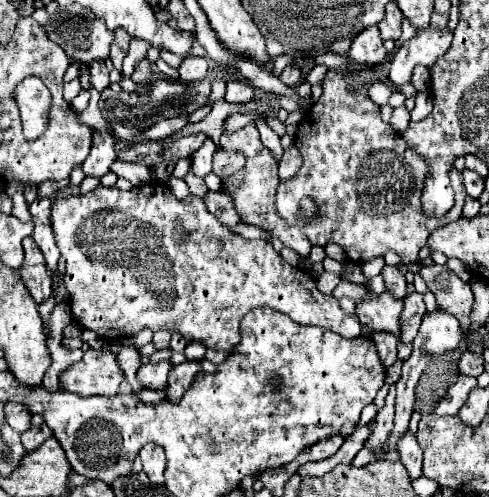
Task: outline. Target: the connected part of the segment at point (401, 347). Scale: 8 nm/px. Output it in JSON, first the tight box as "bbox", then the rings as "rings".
{"bbox":[356,292,412,360],"rings":[[[370,292],[368,300],[362,300],[356,306],[356,316],[360,318],[360,324],[366,328],[394,334],[398,338],[398,358],[406,360],[412,352],[412,342],[402,342],[402,330],[400,330],[402,310],[404,310],[404,302],[392,298],[390,292],[382,292],[382,294]]]}

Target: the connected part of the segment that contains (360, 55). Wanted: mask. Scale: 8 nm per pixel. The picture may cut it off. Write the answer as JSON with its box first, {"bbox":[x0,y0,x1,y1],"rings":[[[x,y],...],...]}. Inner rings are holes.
{"bbox":[348,26,388,68],"rings":[[[370,26],[370,28],[364,28],[364,32],[360,32],[360,34],[352,40],[348,58],[350,58],[354,64],[372,68],[372,66],[384,62],[386,54],[388,54],[388,52],[386,52],[386,48],[382,46],[382,38],[380,38],[380,32],[378,32],[378,26]]]}

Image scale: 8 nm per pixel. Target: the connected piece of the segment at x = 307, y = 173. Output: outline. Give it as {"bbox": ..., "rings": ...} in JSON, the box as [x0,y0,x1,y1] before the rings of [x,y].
{"bbox":[276,70,466,264],"rings":[[[328,70],[326,72],[322,80],[320,100],[314,102],[304,112],[304,118],[298,124],[294,144],[302,154],[302,160],[304,160],[302,168],[290,182],[280,182],[278,194],[276,194],[276,210],[286,224],[296,224],[300,220],[300,200],[312,198],[316,202],[318,214],[312,216],[308,224],[304,226],[304,232],[312,244],[324,246],[326,242],[336,242],[342,246],[346,256],[352,258],[354,262],[368,262],[392,250],[402,258],[404,264],[414,264],[418,262],[418,250],[426,244],[430,232],[462,216],[462,206],[466,196],[462,174],[454,166],[448,174],[456,194],[456,204],[450,208],[450,212],[444,214],[442,218],[426,216],[422,212],[422,190],[424,190],[424,182],[428,178],[430,166],[424,160],[424,156],[416,154],[390,124],[382,122],[380,106],[374,104],[368,96],[370,86],[372,82],[362,82],[360,70],[356,72]]]}

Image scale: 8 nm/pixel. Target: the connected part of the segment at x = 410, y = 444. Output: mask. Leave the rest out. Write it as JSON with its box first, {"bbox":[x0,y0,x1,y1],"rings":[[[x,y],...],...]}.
{"bbox":[398,432,422,480],"rings":[[[406,432],[406,436],[400,438],[398,454],[400,454],[400,462],[410,474],[410,480],[418,480],[422,476],[422,452],[416,442],[416,436]]]}

